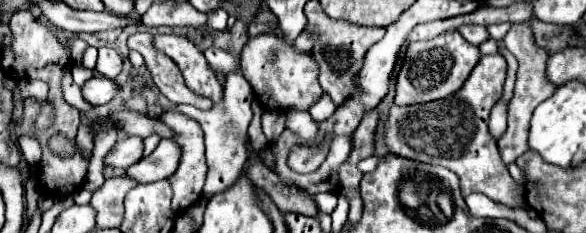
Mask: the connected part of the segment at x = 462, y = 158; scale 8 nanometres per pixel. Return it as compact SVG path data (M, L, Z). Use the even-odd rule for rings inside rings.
M500 54L482 56L480 62L476 64L476 68L472 70L472 74L468 76L468 80L462 84L462 88L458 92L454 92L450 98L414 104L414 106L392 104L390 112L388 112L386 126L384 126L384 140L386 140L388 150L396 156L402 156L402 158L410 158L410 160L418 160L418 162L426 162L426 164L434 164L434 166L444 166L444 168L452 170L460 178L460 190L462 190L464 198L468 194L480 192L494 202L502 202L502 204L520 208L524 198L520 196L518 186L512 180L510 172L502 164L496 140L488 132L488 114L490 114L490 108L496 104L496 100L502 96L504 80L506 80L504 56L500 56Z

